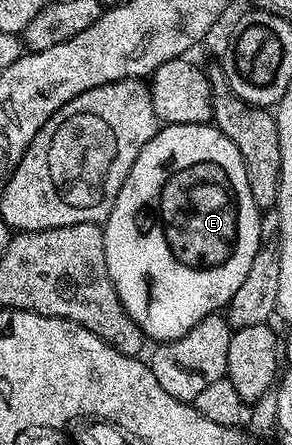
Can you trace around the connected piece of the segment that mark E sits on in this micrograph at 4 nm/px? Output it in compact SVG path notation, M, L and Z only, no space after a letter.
M212 123L207 124L167 124L158 127L156 134L139 150L139 158L135 158L135 166L127 174L119 194L115 198L115 206L109 217L103 221L105 234L105 257L107 270L111 274L111 282L119 294L119 302L131 314L131 318L140 326L146 337L153 342L164 342L183 338L191 326L195 326L203 318L220 313L229 303L229 299L243 286L243 278L247 278L247 270L251 270L251 262L255 262L255 254L263 246L260 232L262 213L251 198L251 186L247 186L247 170L243 166L243 158L239 150L235 150L235 142L227 138Z

